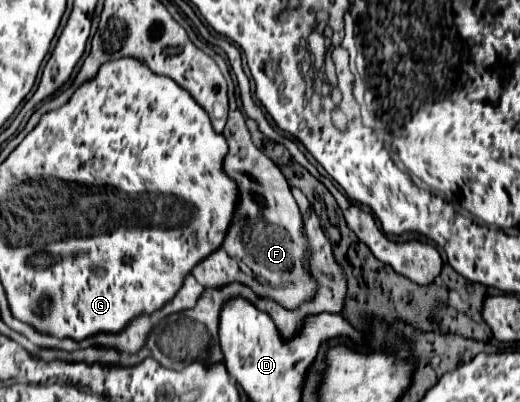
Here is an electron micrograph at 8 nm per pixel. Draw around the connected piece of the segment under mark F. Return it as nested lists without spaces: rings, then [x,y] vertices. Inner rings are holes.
[[[233,94],[225,138],[229,144],[225,172],[229,172],[229,176],[233,176],[241,188],[237,220],[233,222],[233,228],[229,228],[229,236],[225,238],[223,248],[213,252],[205,264],[199,264],[193,270],[193,276],[205,288],[221,288],[233,282],[241,282],[249,286],[259,298],[275,300],[287,310],[297,310],[303,302],[313,300],[317,294],[317,282],[305,266],[309,250],[301,210],[281,170],[253,144]]]

